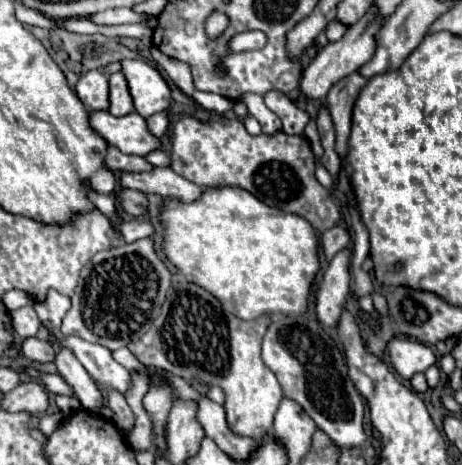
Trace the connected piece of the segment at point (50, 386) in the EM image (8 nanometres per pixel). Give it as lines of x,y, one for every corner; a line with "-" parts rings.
29,368
27,372
29,372
35,380
41,380
49,392
63,394
63,396
69,396
69,398
73,396
73,390
69,390
69,384
67,384
59,374
43,374
43,372
35,370
35,368

